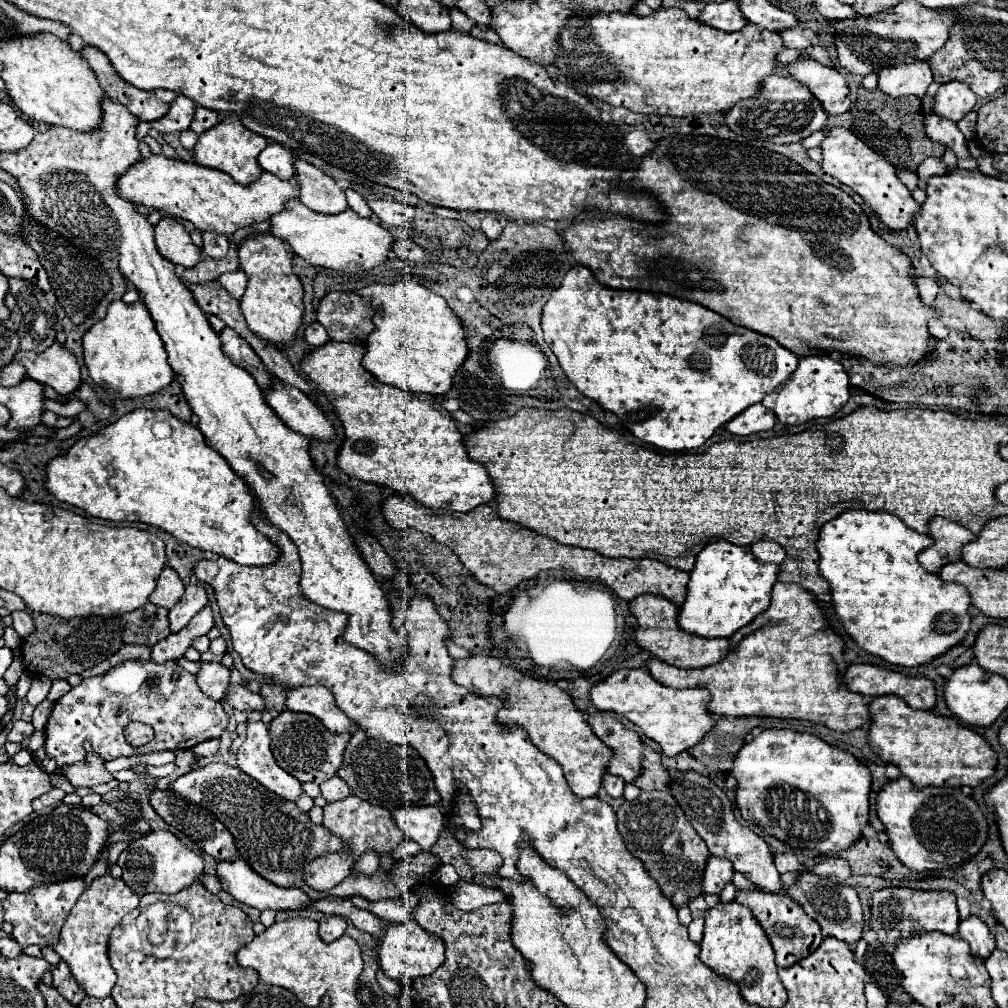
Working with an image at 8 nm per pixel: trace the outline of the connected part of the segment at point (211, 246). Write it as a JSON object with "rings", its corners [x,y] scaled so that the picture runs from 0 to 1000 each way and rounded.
{"rings":[[[199,230],[201,234],[201,252],[209,256],[221,256],[227,248],[227,236],[217,230]]]}

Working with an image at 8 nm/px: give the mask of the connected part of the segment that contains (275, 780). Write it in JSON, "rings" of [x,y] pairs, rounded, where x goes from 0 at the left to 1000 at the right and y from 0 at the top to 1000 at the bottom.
{"rings":[[[245,714],[245,734],[235,744],[237,762],[279,792],[295,794],[301,786],[299,776],[275,760],[267,736],[267,724],[259,714]]]}

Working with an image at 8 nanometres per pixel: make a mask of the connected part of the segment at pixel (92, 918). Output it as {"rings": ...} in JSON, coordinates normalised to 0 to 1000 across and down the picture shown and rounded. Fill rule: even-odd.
{"rings":[[[106,867],[102,871],[92,873],[90,879],[86,879],[86,883],[76,893],[72,903],[68,905],[61,921],[61,931],[55,938],[55,944],[61,948],[61,952],[66,954],[66,958],[70,960],[70,966],[74,968],[76,976],[84,982],[86,988],[92,988],[92,990],[110,988],[116,966],[110,960],[106,950],[108,927],[120,915],[124,907],[136,901],[136,897],[138,897],[138,889],[134,889],[120,871],[112,871]]]}

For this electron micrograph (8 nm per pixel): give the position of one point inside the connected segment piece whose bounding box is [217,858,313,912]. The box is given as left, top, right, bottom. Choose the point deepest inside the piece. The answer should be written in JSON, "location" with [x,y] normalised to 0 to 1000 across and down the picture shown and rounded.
{"location":[236,872]}

